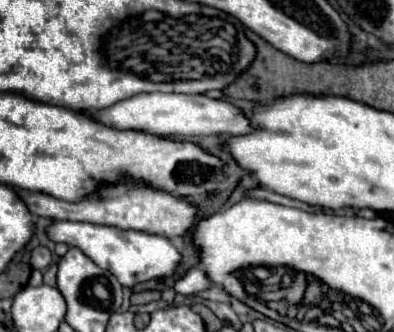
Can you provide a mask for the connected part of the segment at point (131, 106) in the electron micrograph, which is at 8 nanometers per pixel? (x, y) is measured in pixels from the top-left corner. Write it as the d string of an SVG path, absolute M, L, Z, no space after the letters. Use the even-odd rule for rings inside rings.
M137 94L129 100L113 104L113 108L103 108L93 118L103 124L121 130L145 130L151 134L175 134L175 136L247 136L253 132L247 112L237 108L227 100L215 100L209 96L189 96L189 94Z

